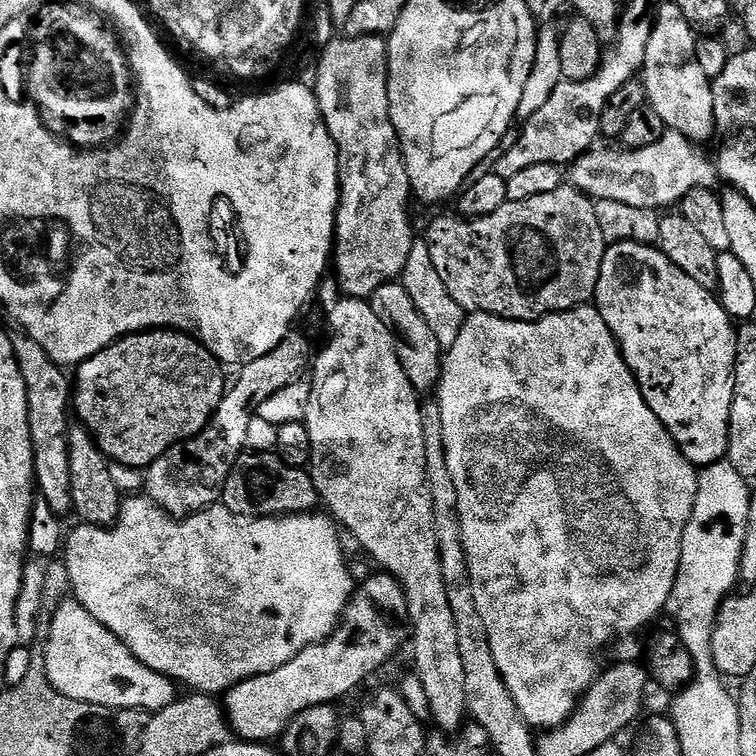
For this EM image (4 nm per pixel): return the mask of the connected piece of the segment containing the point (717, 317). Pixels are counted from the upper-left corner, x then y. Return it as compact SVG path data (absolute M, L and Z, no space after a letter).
M627 240L611 245L604 255L594 297L594 306L614 334L624 361L636 376L642 398L658 414L662 426L680 445L693 466L721 463L728 455L730 406L736 381L737 325L709 289L698 286L690 274L682 274L670 258L651 244Z

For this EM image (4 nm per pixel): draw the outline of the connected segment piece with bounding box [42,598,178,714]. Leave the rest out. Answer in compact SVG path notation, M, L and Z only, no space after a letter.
M74 598L62 601L58 610L52 615L47 628L48 641L43 641L42 644L44 672L50 678L54 690L66 694L66 698L74 698L78 702L104 704L108 708L117 710L134 708L144 714L161 712L166 706L170 706L177 700L178 688L173 681L150 670L150 666L138 662L138 658L133 657L131 650L106 626L102 626L102 622L98 622L98 618L94 618L94 614L90 614Z

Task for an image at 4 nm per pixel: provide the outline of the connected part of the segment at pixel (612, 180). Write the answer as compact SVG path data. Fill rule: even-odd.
M668 130L664 137L658 142L650 146L642 146L641 148L627 148L622 152L616 148L600 148L593 147L591 150L579 156L575 164L570 168L570 180L579 192L592 197L593 201L613 200L614 202L622 202L626 206L638 206L649 210L657 210L656 208L664 208L660 210L668 210L671 206L679 205L686 194L690 194L690 190L695 188L707 188L715 185L716 168L708 161L708 156L703 152L703 147L697 146L693 141L677 132Z

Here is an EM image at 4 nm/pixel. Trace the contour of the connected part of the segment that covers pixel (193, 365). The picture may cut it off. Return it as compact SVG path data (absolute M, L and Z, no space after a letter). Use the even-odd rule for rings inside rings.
M133 332L88 360L83 360L75 369L74 412L80 415L79 423L88 429L109 461L147 469L149 464L166 454L170 446L194 438L194 434L208 425L226 391L223 371L225 369L216 356L185 332Z

